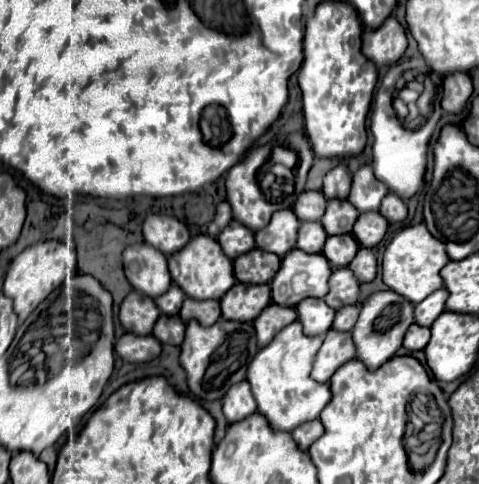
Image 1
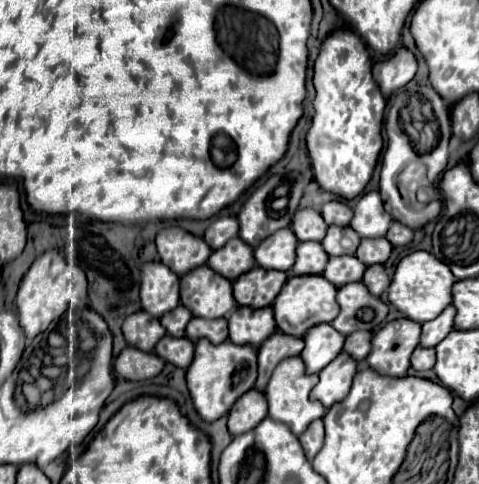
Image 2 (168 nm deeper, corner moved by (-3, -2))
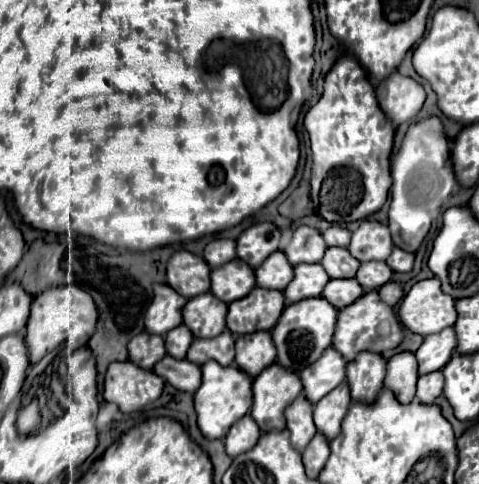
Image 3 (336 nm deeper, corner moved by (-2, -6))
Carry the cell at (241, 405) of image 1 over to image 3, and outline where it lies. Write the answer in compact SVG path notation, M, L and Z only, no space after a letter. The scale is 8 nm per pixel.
M243 415L227 433L225 437L225 449L229 457L235 457L243 451L247 451L247 447L253 447L257 443L261 435L259 425L255 423L255 419L251 419L251 415Z

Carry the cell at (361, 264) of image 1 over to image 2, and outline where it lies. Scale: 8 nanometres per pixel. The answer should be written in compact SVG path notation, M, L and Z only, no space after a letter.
M372 265L372 267L366 269L362 283L368 287L368 291L372 291L372 295L380 297L388 289L390 277L386 275L386 271L384 271L382 265Z

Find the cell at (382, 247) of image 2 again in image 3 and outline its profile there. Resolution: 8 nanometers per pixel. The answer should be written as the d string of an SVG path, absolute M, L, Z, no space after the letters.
M365 261L359 265L355 279L361 283L361 287L365 291L371 291L371 289L377 289L383 283L391 281L391 275L393 275L393 271L385 261Z

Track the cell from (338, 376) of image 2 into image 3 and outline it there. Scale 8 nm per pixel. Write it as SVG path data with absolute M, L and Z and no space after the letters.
M347 381L339 383L333 391L329 391L317 405L315 405L315 425L317 429L331 441L339 435L341 421L351 405L351 393Z

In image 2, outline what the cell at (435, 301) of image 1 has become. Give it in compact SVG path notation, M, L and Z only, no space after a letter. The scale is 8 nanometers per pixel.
M450 305L446 307L436 319L432 321L426 321L422 325L422 335L420 335L420 347L430 347L434 349L454 327L454 315L456 315L456 309Z

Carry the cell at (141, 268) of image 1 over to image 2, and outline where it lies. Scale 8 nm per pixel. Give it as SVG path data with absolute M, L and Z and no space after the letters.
M154 261L142 265L140 299L144 311L160 319L164 313L174 311L180 305L178 293L180 293L180 279L174 271L164 267L164 263Z

